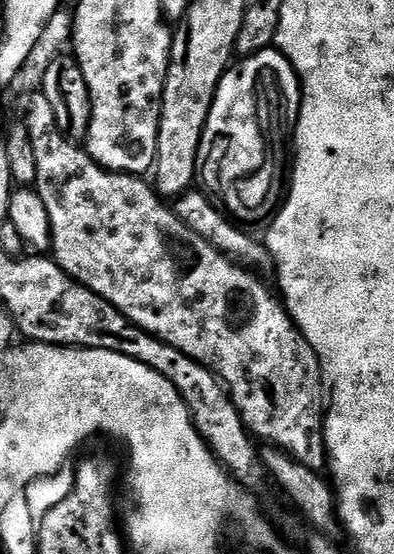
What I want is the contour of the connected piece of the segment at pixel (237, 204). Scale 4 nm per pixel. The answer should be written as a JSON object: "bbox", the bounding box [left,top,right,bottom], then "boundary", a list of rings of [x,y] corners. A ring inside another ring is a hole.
{"bbox":[197,50,301,230],"boundary":[[[277,50],[239,59],[218,83],[198,151],[197,179],[235,224],[268,230],[286,204],[288,165],[301,104],[298,75],[288,57]]]}

